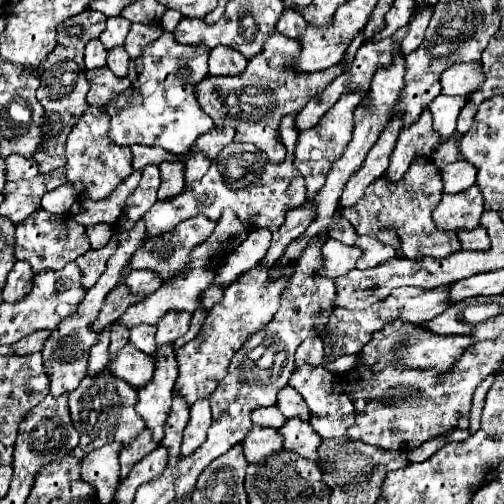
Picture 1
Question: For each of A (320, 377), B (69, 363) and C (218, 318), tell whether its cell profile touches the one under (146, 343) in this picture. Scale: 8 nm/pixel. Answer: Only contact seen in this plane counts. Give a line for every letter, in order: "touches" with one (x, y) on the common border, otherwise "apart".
A: apart
B: apart
C: apart

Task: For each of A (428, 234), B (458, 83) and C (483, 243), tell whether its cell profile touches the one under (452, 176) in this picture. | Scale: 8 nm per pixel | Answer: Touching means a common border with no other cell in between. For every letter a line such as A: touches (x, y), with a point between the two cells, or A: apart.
A: touches (441, 181)
B: apart
C: apart

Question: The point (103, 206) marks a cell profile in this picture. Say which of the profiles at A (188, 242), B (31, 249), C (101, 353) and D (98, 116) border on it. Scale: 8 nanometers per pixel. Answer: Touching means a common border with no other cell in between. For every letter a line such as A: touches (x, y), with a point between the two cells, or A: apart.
A: apart
B: touches (77, 221)
C: apart
D: touches (110, 193)

